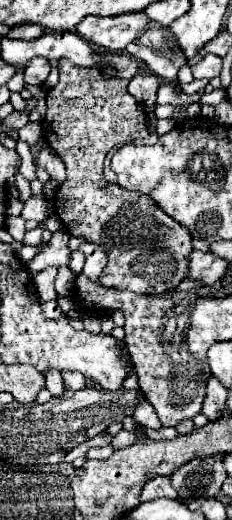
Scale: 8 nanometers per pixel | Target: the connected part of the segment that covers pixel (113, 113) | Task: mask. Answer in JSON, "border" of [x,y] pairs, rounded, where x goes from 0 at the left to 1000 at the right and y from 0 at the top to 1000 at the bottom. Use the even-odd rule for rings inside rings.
{"border":[[[448,104],[448,119],[500,127],[500,150],[457,150],[422,131],[345,131],[293,115],[259,115],[259,158],[207,173],[198,200],[207,215],[181,235],[190,265],[207,269],[216,285],[267,304],[293,327],[284,350],[250,362],[233,392],[241,412],[284,435],[276,442],[310,454],[353,454],[388,465],[440,473],[466,488],[466,508],[431,527],[431,546],[457,554],[560,558],[586,565],[698,565],[724,558],[767,554],[784,538],[810,535],[810,488],[828,488],[828,454],[793,435],[776,435],[750,419],[698,408],[655,381],[603,369],[543,369],[509,354],[474,354],[448,346],[440,335],[440,308],[504,277],[539,279],[560,269],[629,265],[638,238],[621,204],[603,204],[552,181],[552,154],[603,142],[603,123],[534,104]]]}

